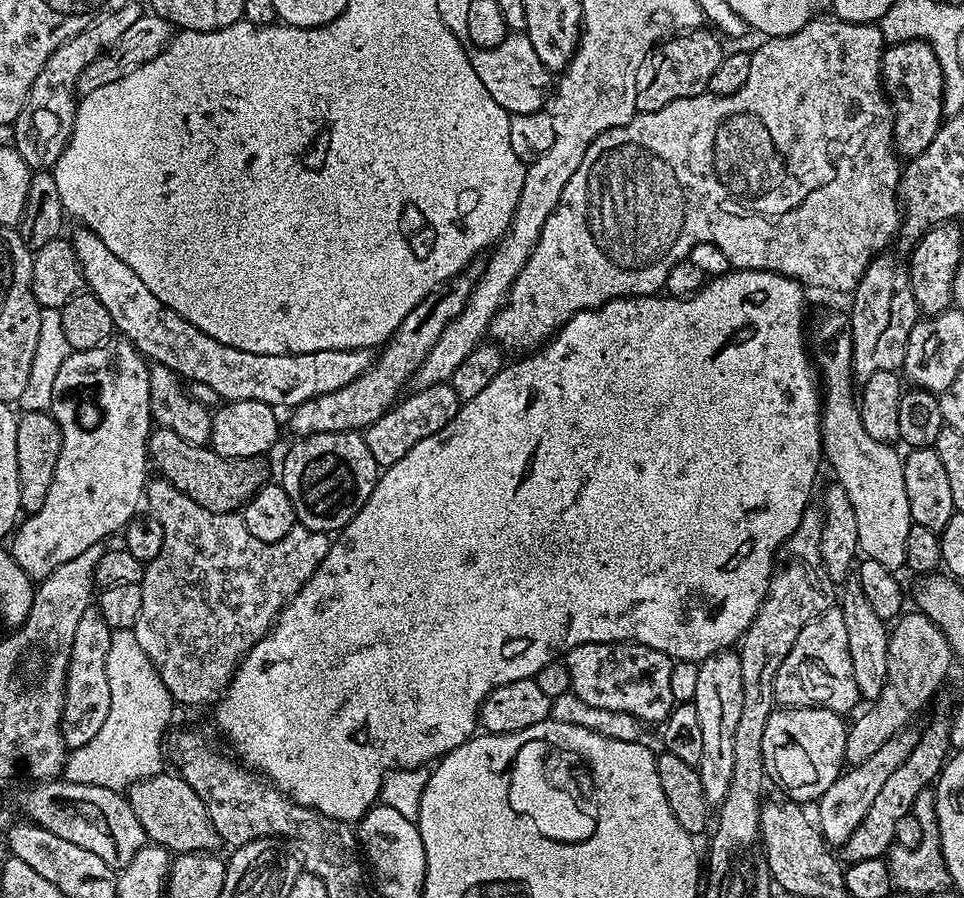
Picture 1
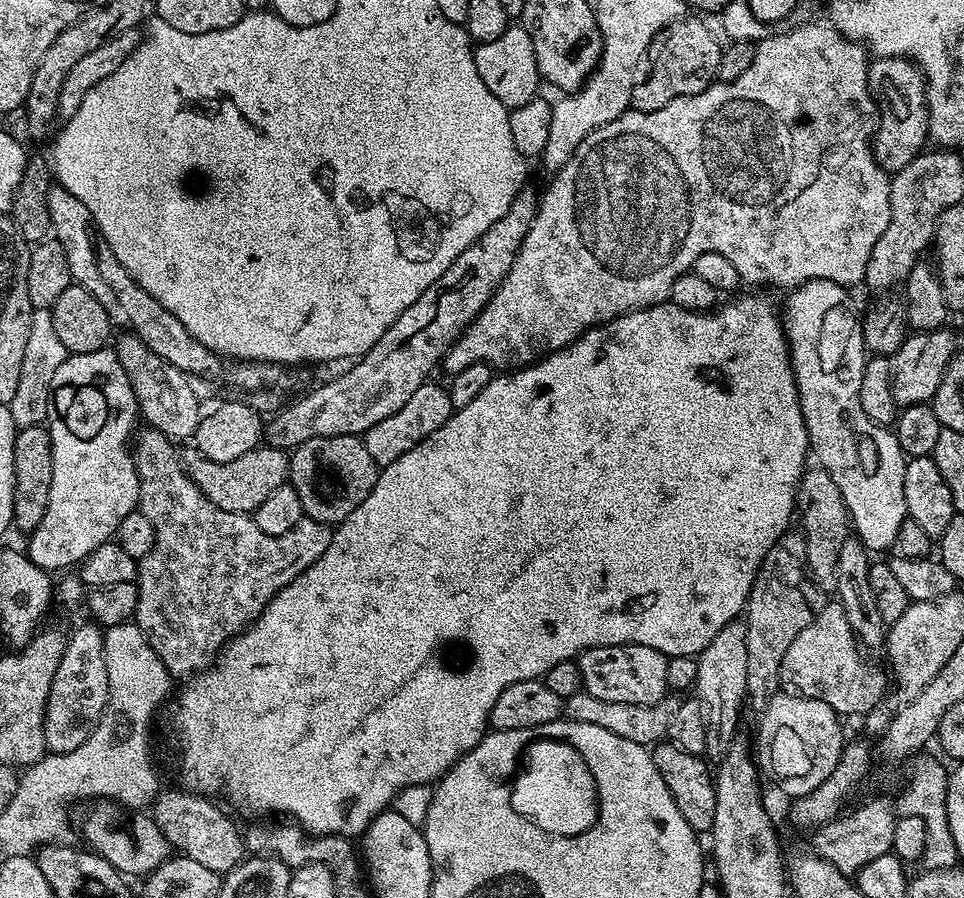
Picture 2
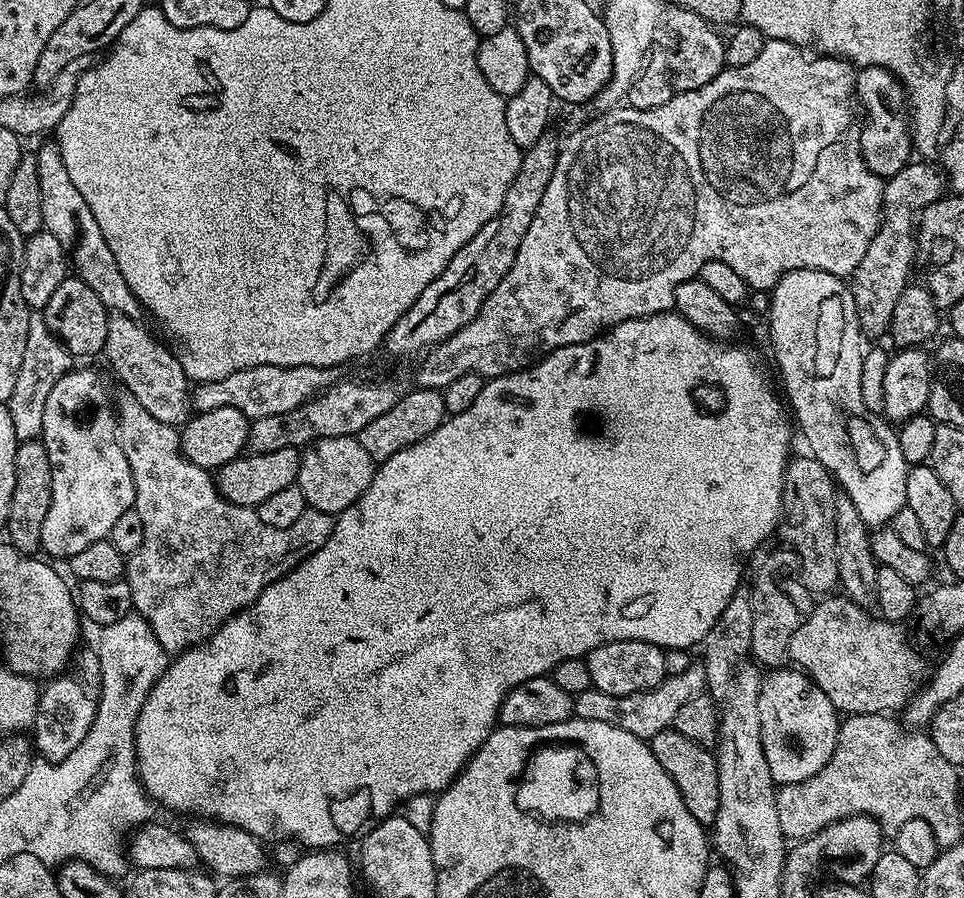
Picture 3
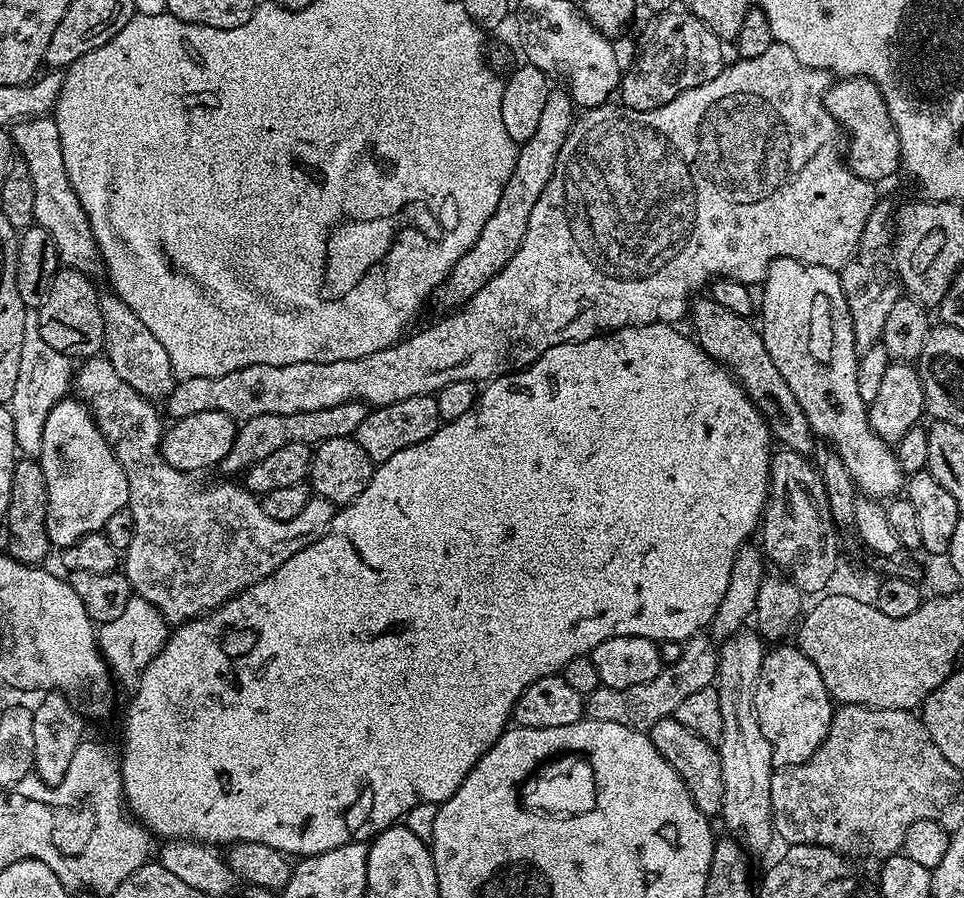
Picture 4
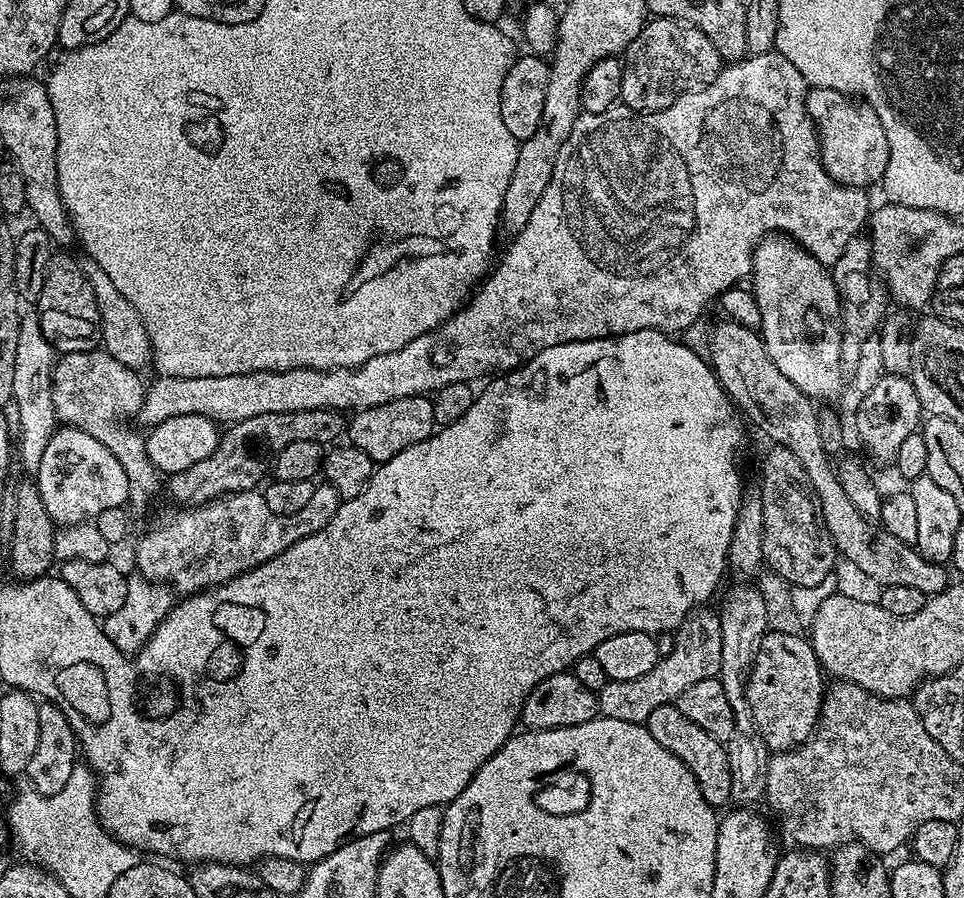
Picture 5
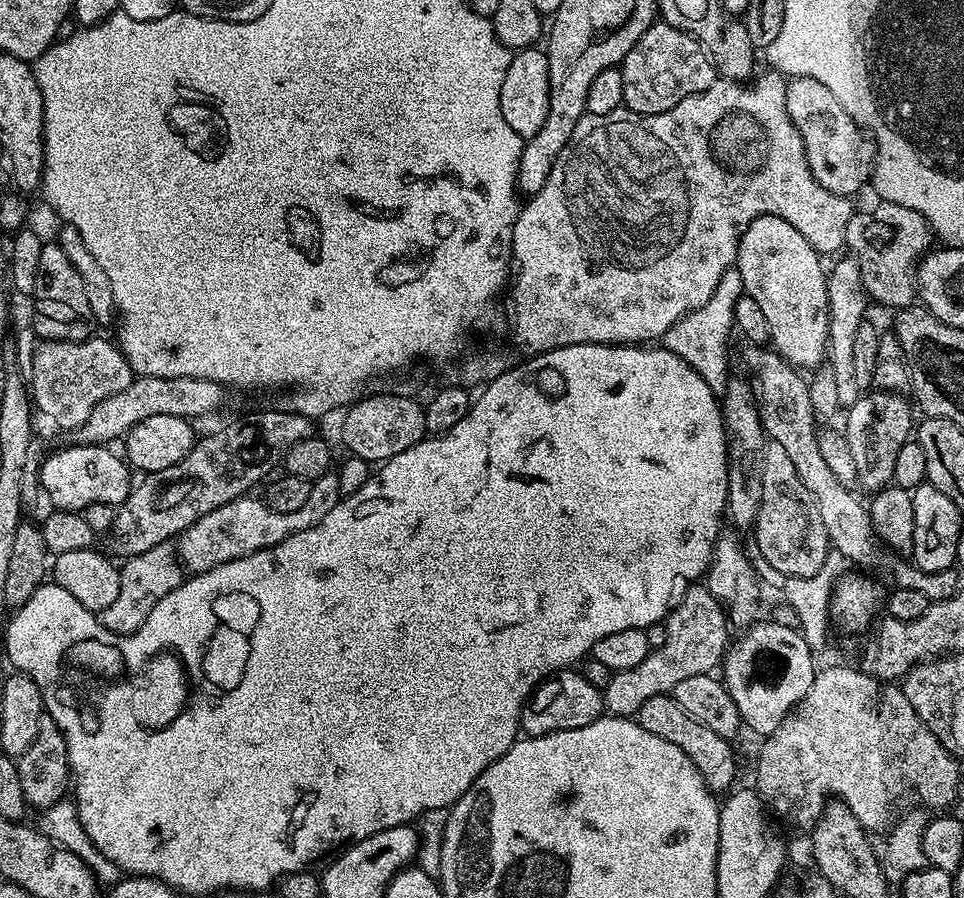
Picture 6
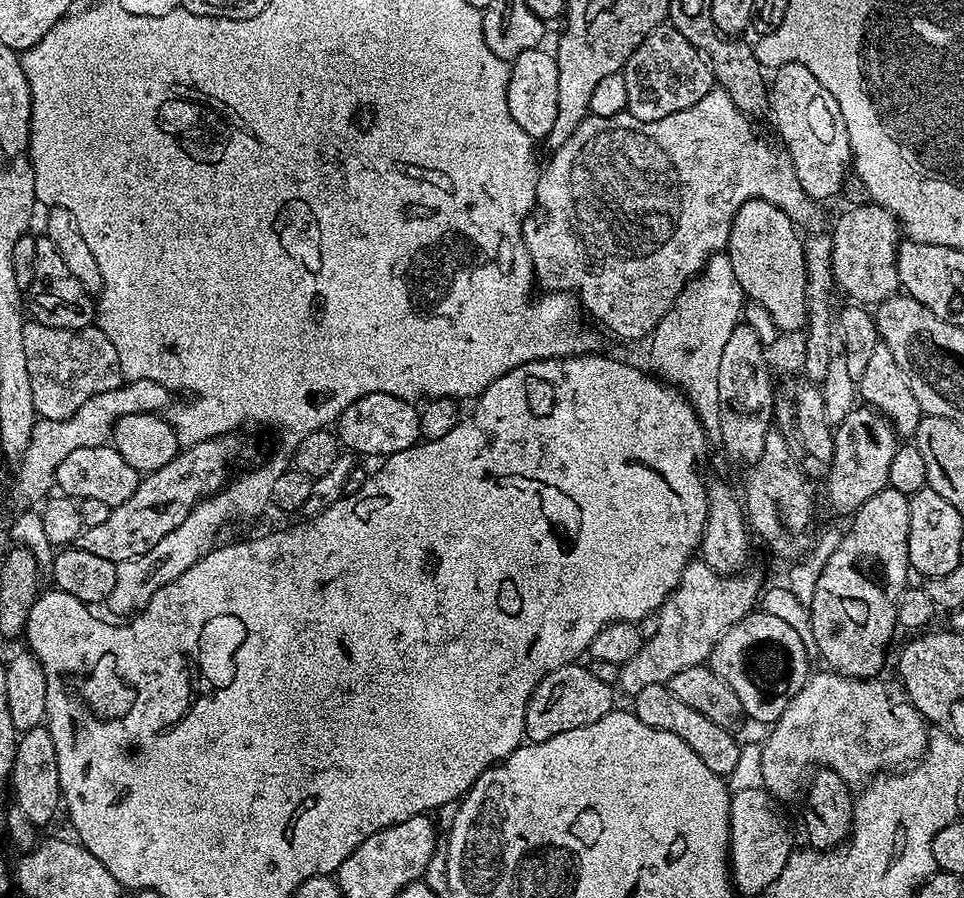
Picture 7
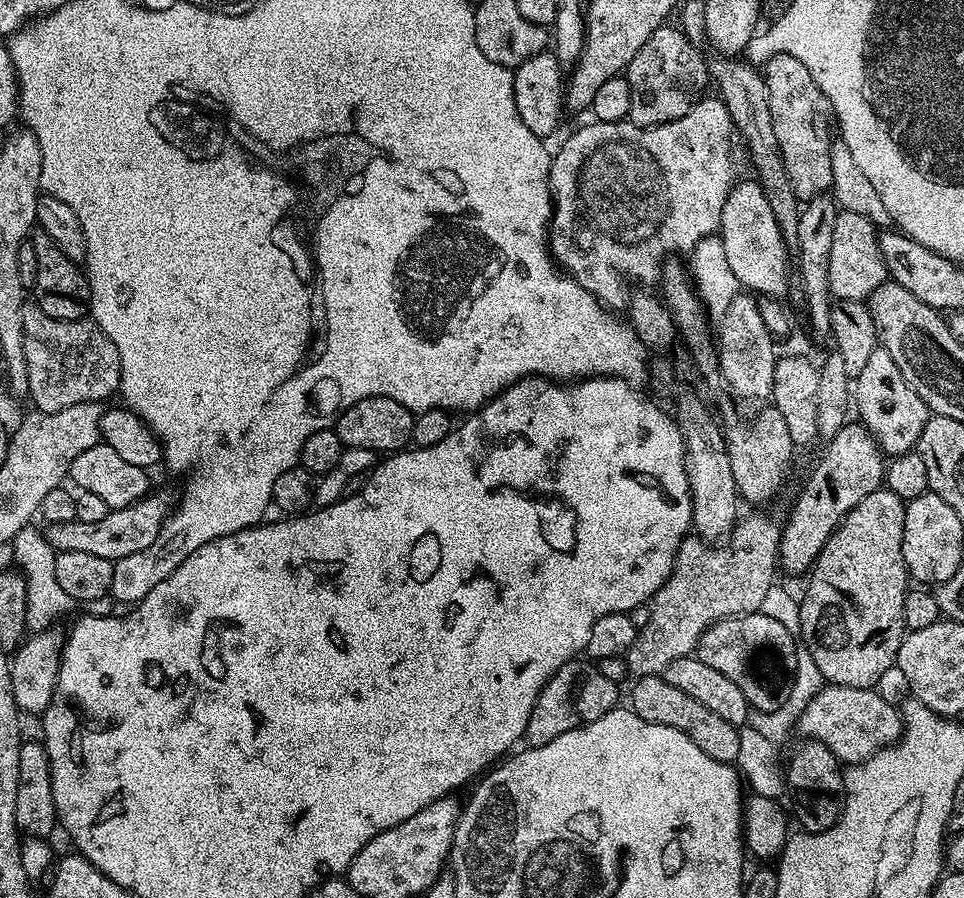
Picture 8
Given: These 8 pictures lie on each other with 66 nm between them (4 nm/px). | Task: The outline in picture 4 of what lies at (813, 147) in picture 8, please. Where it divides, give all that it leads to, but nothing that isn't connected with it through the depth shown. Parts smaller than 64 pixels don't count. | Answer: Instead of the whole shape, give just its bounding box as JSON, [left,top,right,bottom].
[842,78,901,182]

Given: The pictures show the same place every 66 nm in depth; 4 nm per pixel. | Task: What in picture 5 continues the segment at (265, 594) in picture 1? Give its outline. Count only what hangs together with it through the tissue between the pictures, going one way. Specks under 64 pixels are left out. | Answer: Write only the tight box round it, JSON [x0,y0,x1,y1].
[52,350,338,594]

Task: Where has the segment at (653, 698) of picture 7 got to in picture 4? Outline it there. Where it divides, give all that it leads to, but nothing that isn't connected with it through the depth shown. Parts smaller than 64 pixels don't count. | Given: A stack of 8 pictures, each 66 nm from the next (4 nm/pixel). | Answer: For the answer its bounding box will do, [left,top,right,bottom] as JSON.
[647,716,724,817]

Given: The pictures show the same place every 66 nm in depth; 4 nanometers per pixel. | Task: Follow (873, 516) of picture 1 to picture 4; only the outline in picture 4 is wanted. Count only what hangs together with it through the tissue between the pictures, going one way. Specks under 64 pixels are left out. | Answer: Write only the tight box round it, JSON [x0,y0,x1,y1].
[758,256,902,497]

